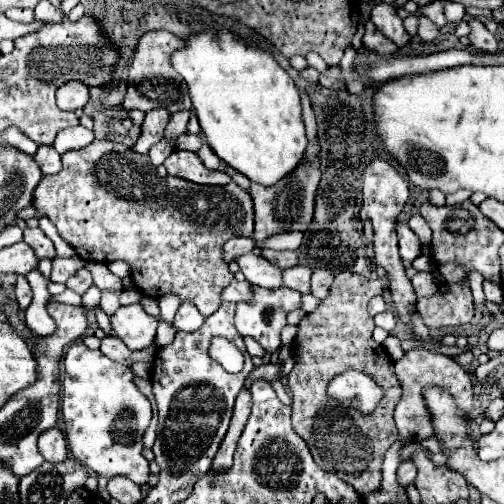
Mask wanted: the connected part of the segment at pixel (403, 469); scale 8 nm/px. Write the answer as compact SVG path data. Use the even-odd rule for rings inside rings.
M406 460L398 466L398 484L402 488L406 488L408 484L412 484L416 478L416 466L412 464L412 460Z

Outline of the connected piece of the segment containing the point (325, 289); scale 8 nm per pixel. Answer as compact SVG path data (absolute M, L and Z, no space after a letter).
M316 268L314 274L312 274L312 294L320 300L324 300L330 292L330 286L334 282L334 276L328 272L328 270L322 270L322 268Z

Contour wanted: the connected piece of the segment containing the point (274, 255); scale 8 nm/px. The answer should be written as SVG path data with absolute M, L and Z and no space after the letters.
M264 248L264 256L268 258L268 262L272 262L274 266L286 270L298 264L298 254L296 252L276 252L270 248Z

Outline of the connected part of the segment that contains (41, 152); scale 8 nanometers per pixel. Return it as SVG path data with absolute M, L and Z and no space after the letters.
M39 146L34 159L43 175L57 174L62 168L61 156L52 146Z

